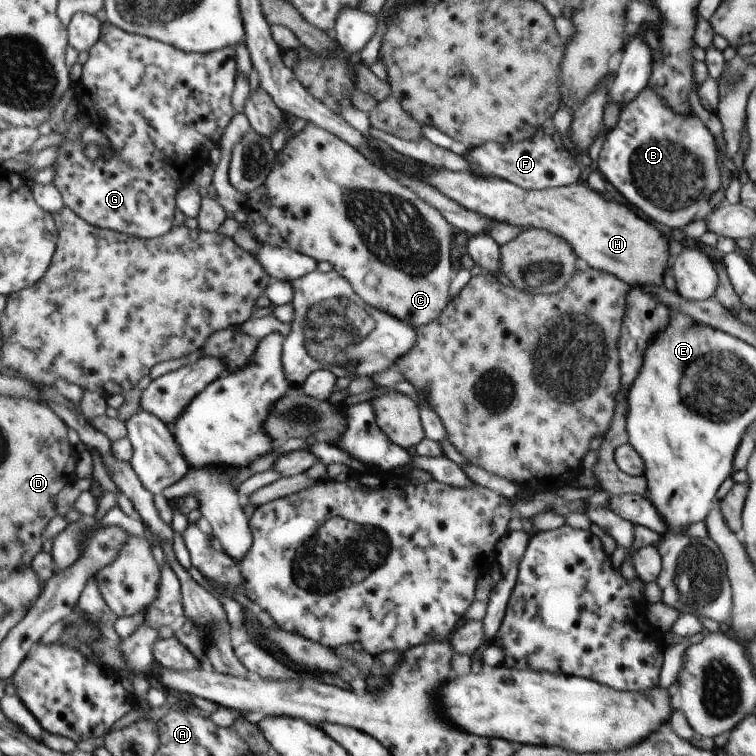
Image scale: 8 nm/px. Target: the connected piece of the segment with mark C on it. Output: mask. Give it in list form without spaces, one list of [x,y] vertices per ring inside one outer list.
[[[308,122],[305,128],[294,134],[289,138],[286,148],[282,152],[277,154],[277,164],[268,178],[268,182],[264,186],[260,186],[258,190],[264,190],[264,198],[270,200],[270,210],[268,212],[258,212],[254,210],[254,204],[252,208],[247,208],[248,220],[247,225],[255,232],[256,238],[260,244],[272,244],[272,246],[279,246],[280,248],[291,248],[297,250],[299,253],[308,255],[316,261],[326,260],[328,264],[332,264],[332,268],[338,272],[342,278],[346,278],[350,282],[350,286],[354,288],[354,292],[370,306],[378,308],[378,310],[384,310],[392,316],[396,316],[398,320],[410,324],[412,327],[421,327],[425,324],[434,322],[436,318],[440,317],[440,312],[444,310],[444,306],[448,304],[448,298],[450,298],[450,292],[448,292],[448,286],[450,286],[450,248],[452,248],[452,240],[454,240],[454,227],[442,216],[441,212],[438,212],[437,208],[428,204],[426,200],[422,200],[421,196],[412,192],[405,184],[400,184],[396,178],[390,176],[389,173],[384,172],[382,168],[378,168],[376,164],[372,164],[365,156],[362,156],[358,149],[355,149],[353,145],[343,141],[341,137],[334,136],[333,133],[328,132],[320,126]]]

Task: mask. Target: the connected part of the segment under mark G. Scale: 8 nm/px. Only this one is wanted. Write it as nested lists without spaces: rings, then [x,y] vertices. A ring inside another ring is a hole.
[[[111,21],[103,24],[103,31],[84,65],[82,82],[90,95],[89,111],[95,125],[112,142],[112,148],[103,149],[101,157],[90,160],[84,142],[64,144],[55,164],[54,183],[64,195],[66,206],[92,224],[144,239],[160,238],[176,227],[182,166],[188,168],[184,158],[190,160],[192,178],[198,168],[208,165],[212,150],[220,146],[237,114],[233,98],[238,82],[239,54],[232,46],[206,54],[186,52],[158,39],[130,33]]]

